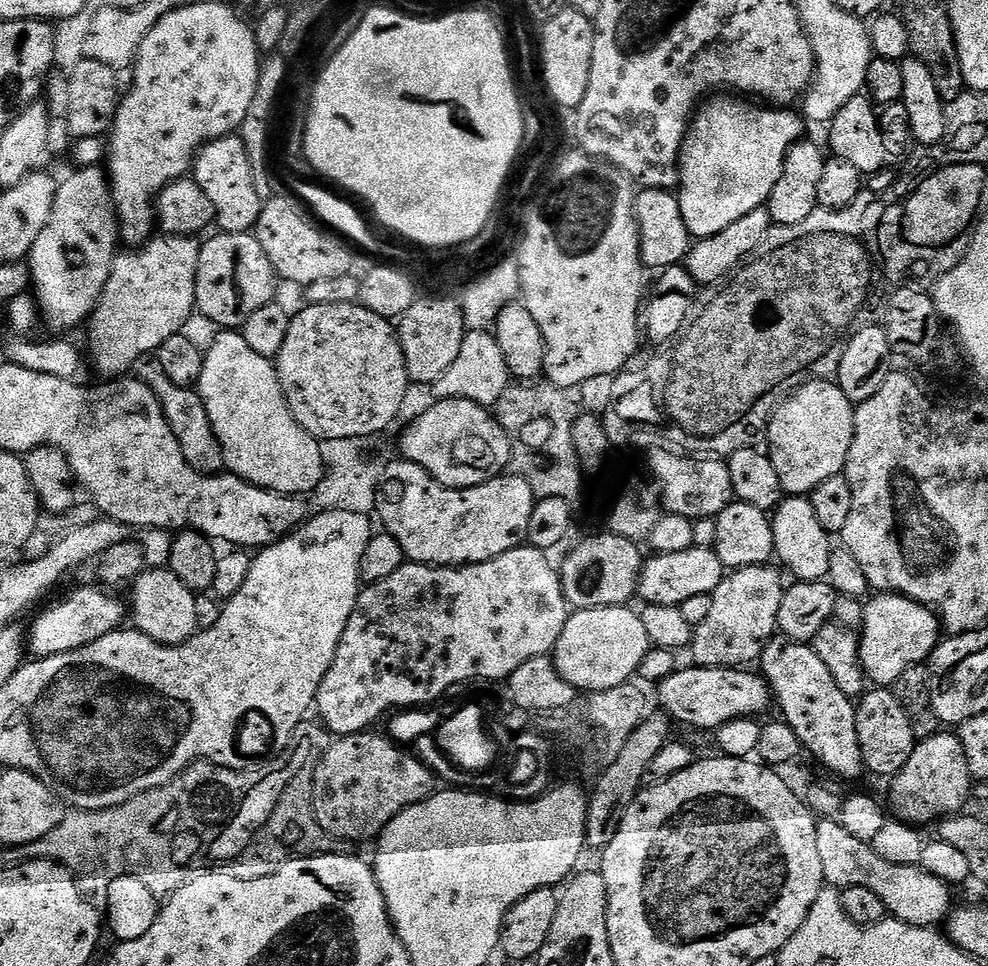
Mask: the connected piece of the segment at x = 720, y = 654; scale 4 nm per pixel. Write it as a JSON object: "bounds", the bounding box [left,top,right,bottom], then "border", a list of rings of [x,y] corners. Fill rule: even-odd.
{"bounds":[691,564,786,668],"border":[[[768,564],[729,571],[712,591],[710,615],[695,625],[691,663],[698,668],[740,668],[759,661],[765,644],[777,635],[778,606],[782,606],[785,587],[786,581]]]}

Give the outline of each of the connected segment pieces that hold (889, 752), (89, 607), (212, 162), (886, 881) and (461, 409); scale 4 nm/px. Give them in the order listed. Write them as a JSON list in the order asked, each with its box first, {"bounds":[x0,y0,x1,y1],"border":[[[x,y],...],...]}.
[{"bounds":[856,686,918,776],"border":[[[876,686],[864,692],[856,709],[856,729],[865,769],[876,776],[895,776],[902,766],[906,766],[918,743],[912,733],[912,716],[900,705],[895,691],[884,686]]]},{"bounds":[26,587,126,657],"border":[[[103,587],[76,588],[69,596],[52,604],[26,632],[26,648],[33,657],[57,656],[84,648],[87,644],[98,642],[106,634],[117,631],[126,620],[126,608],[119,604],[117,597]]]},{"bounds":[194,135,262,234],"border":[[[239,135],[224,136],[221,140],[205,144],[194,157],[194,178],[198,186],[202,186],[206,198],[210,198],[210,203],[214,205],[215,227],[220,232],[242,234],[251,233],[255,229],[262,198],[254,186],[250,154],[246,154],[246,146]]]},{"bounds":[816,819,954,928],"border":[[[821,819],[817,823],[816,833],[818,858],[822,861],[825,885],[837,890],[866,886],[866,890],[882,898],[888,916],[902,921],[903,924],[932,928],[943,925],[947,921],[954,907],[953,889],[938,878],[934,878],[934,874],[924,871],[915,864],[898,866],[886,862],[886,858],[878,858],[878,854],[874,854],[871,843],[854,838],[854,834],[842,830],[839,819]]]},{"bounds":[400,400,514,488],"border":[[[436,400],[400,440],[403,459],[426,469],[447,488],[473,488],[495,480],[514,458],[513,442],[489,409],[469,400]]]}]

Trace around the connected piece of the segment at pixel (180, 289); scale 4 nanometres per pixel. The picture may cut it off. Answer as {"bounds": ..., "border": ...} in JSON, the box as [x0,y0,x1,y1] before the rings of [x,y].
{"bounds":[87,234,201,378],"border":[[[156,234],[147,244],[121,251],[112,261],[110,278],[87,325],[88,352],[104,378],[131,373],[137,362],[156,353],[166,338],[185,331],[184,323],[196,308],[200,245],[201,241],[191,236]]]}

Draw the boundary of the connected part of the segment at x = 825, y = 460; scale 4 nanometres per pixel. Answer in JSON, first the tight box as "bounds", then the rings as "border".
{"bounds":[766,379,856,497],"border":[[[831,379],[812,380],[776,405],[766,429],[766,451],[774,462],[781,489],[788,496],[807,497],[826,478],[841,475],[854,438],[856,410]]]}

